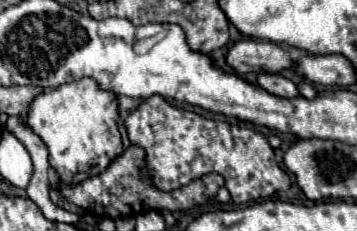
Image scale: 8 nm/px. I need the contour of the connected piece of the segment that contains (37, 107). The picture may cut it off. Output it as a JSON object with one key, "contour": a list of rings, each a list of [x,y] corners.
{"contour":[[[82,77],[38,95],[30,105],[26,123],[48,145],[50,165],[58,171],[58,177],[66,185],[76,185],[102,173],[110,161],[122,153],[122,137],[118,131],[118,95],[100,89],[92,77]]]}

